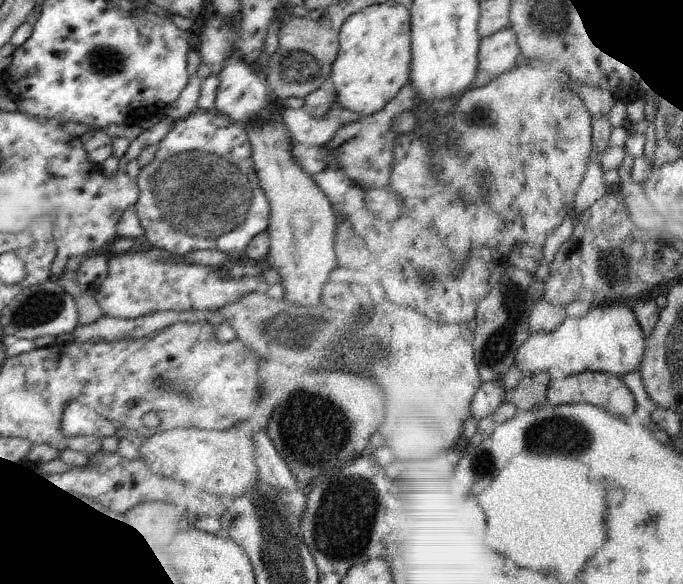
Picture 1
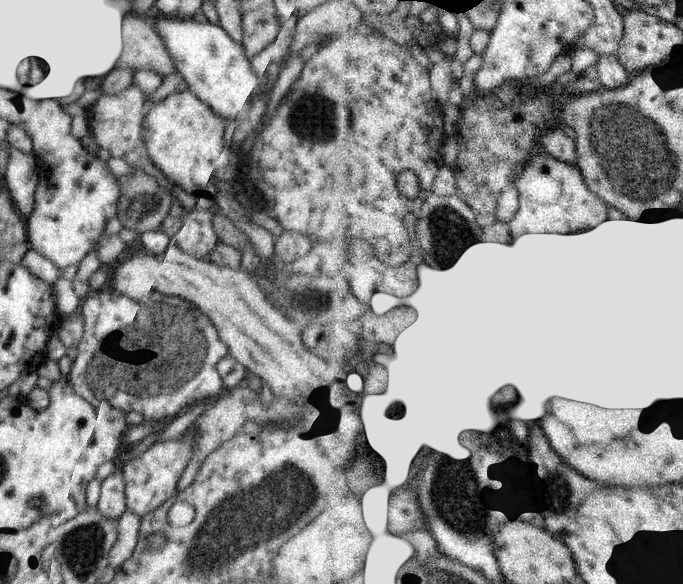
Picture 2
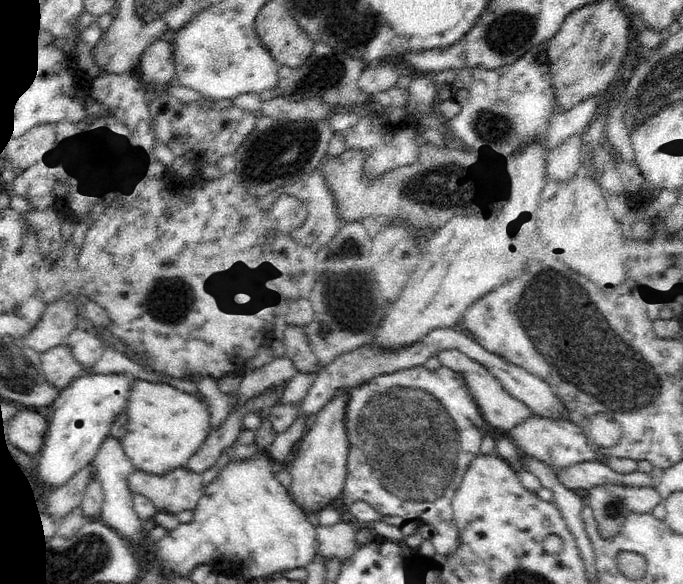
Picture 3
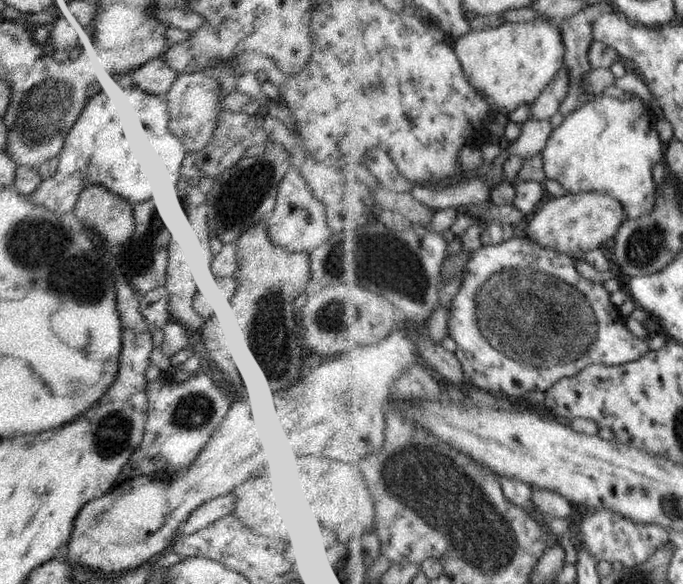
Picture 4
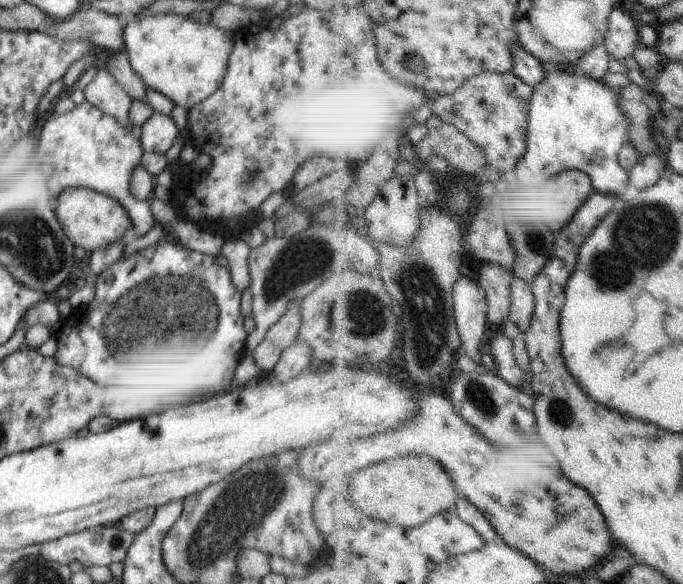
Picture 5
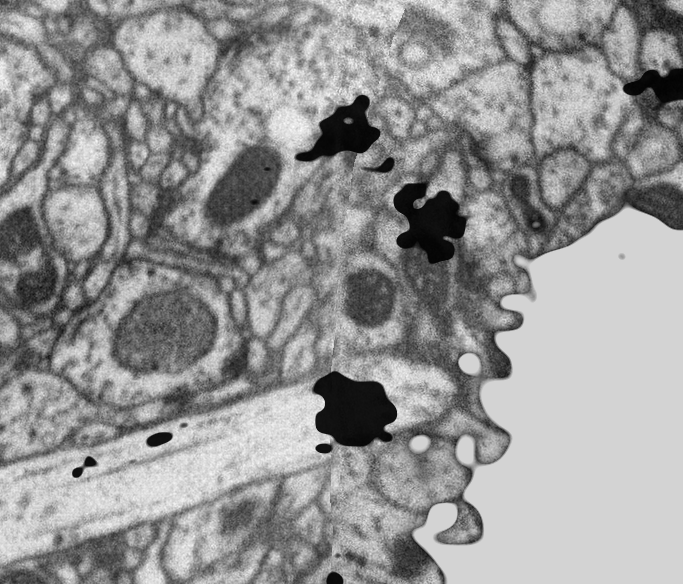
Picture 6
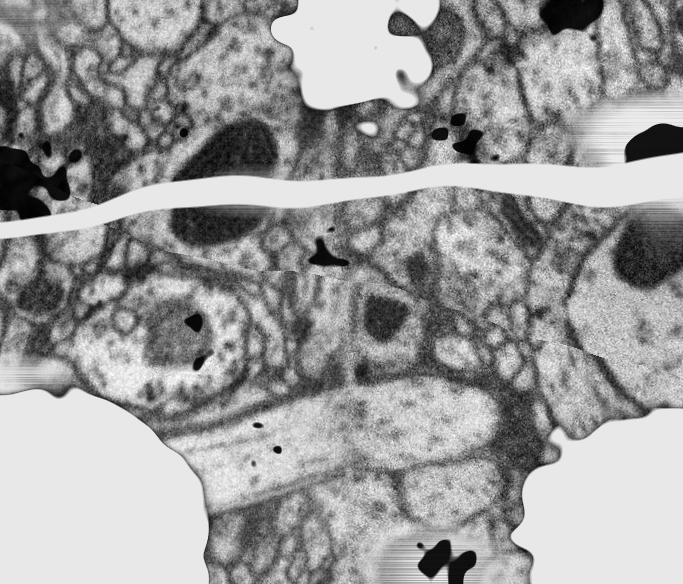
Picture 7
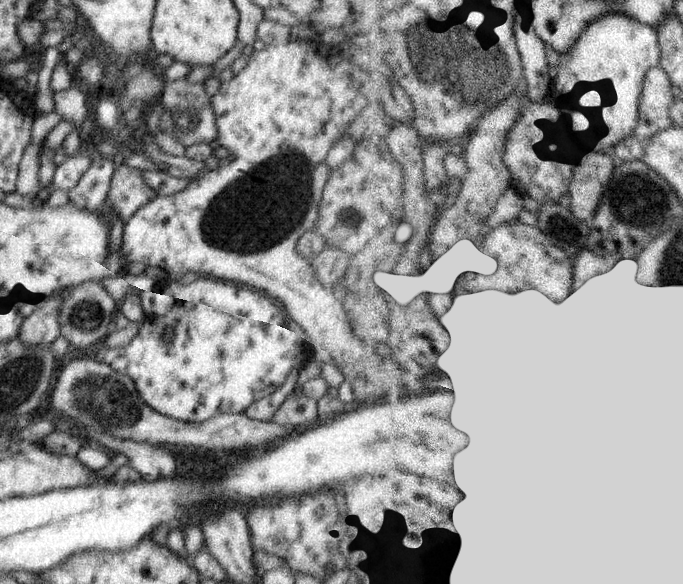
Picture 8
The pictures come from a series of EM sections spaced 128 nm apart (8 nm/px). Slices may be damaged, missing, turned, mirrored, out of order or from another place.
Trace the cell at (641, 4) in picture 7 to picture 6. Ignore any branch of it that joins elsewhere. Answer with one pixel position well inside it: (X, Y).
(663, 55)

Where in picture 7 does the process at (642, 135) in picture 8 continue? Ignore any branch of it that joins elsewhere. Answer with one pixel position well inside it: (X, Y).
(618, 55)

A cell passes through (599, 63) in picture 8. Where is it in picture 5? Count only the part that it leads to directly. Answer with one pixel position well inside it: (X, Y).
(576, 122)

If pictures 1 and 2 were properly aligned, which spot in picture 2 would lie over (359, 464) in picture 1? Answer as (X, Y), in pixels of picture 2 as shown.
(439, 461)

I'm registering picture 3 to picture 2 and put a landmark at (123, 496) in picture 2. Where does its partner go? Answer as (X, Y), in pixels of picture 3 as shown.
(559, 461)

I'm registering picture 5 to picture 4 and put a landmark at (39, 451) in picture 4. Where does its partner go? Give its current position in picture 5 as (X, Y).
(632, 446)

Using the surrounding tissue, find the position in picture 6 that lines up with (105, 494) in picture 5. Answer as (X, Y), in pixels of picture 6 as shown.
(104, 503)

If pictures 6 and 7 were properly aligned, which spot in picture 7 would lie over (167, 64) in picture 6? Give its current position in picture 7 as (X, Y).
(159, 39)

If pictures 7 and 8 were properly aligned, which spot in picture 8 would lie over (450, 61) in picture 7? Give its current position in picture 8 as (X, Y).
(494, 94)

